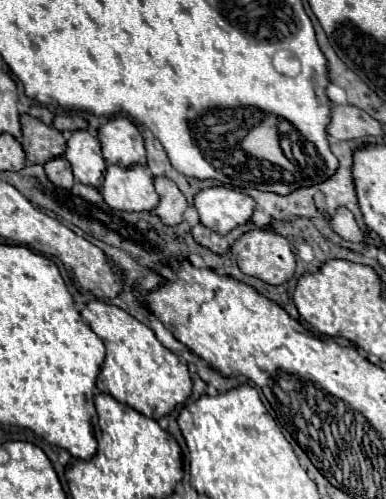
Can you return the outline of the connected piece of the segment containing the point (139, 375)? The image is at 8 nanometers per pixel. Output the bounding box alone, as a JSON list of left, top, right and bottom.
[81,300,191,420]

